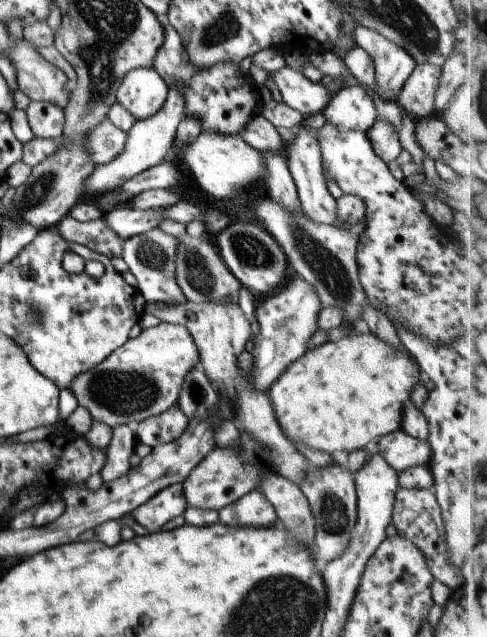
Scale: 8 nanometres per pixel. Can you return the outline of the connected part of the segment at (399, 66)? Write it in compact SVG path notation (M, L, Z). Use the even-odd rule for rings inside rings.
M356 26L353 37L372 58L378 94L384 102L397 103L398 94L415 67L414 57L402 46L390 42L375 30L366 26Z

